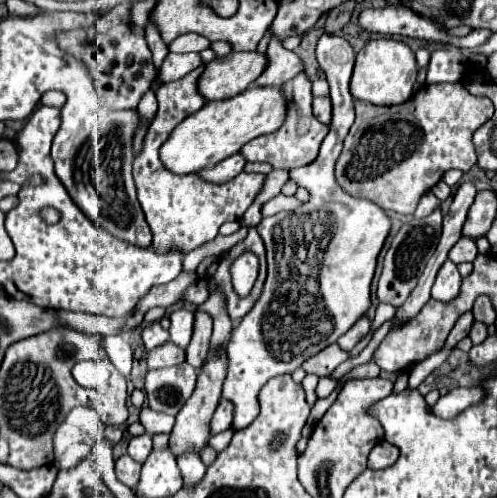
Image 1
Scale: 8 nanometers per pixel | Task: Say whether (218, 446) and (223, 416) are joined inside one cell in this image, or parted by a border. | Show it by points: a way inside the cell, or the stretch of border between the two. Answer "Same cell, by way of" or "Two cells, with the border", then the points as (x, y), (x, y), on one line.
Two cells, with the border (212, 435), (219, 434), (219, 432), (224, 432), (225, 430), (231, 428)

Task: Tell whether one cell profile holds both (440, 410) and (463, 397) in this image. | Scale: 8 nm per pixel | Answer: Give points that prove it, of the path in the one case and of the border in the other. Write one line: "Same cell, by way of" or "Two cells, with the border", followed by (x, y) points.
Same cell, by way of (451, 403)

